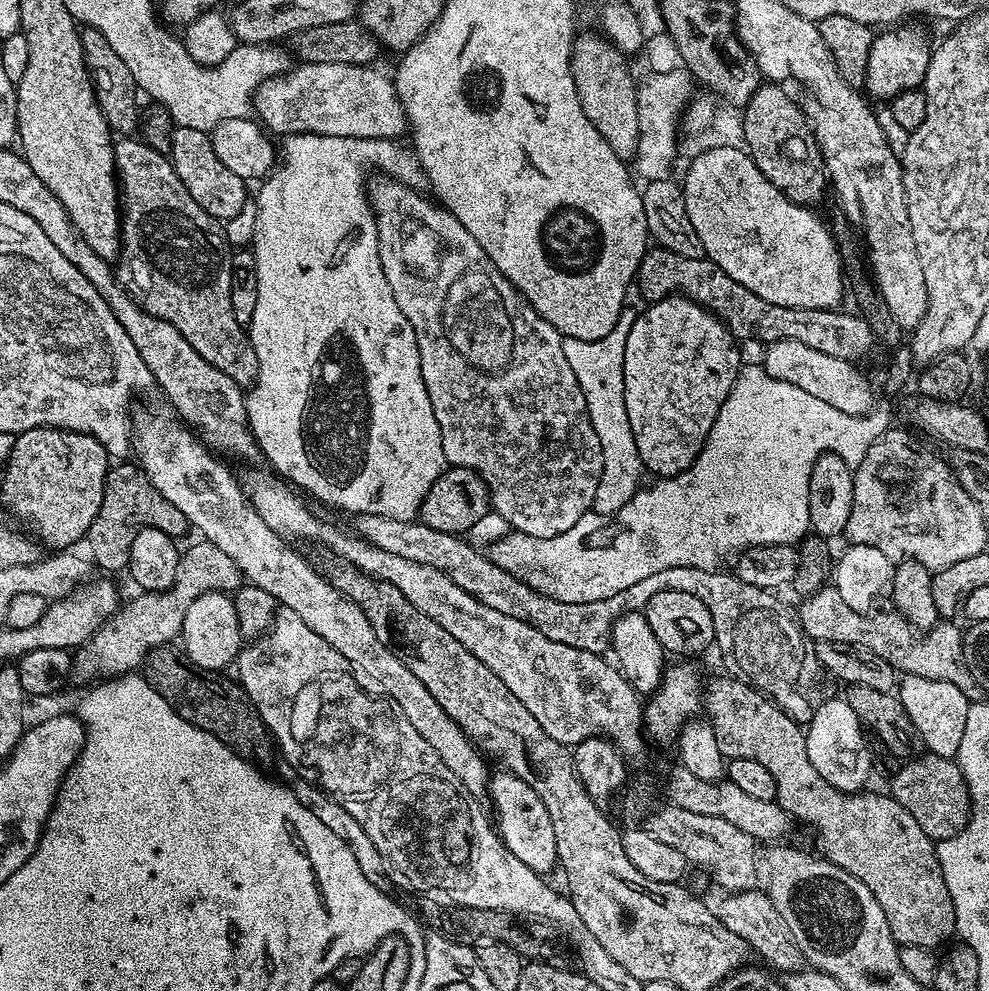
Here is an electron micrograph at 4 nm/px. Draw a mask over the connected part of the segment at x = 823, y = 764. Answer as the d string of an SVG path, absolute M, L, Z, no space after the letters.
M827 697L807 724L805 736L810 762L830 786L840 792L851 793L863 791L867 787L872 758L864 738L866 734L863 725L845 697Z

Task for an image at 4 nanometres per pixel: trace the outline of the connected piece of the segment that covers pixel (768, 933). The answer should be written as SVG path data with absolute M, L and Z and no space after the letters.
M767 891L734 892L723 898L725 900L721 902L720 908L718 907L722 926L726 926L726 930L734 930L734 934L746 941L755 955L757 952L765 960L763 963L769 969L778 968L780 973L787 974L801 971L805 967L806 961L798 950L798 942L794 942L794 934L790 934L790 926L786 926L782 914L774 910L774 902L770 902Z

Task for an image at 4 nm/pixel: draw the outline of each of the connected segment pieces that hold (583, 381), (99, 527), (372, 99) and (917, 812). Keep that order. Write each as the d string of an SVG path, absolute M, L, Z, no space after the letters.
M621 319L616 329L606 334L606 338L602 338L599 342L569 339L564 341L566 362L570 362L570 370L574 370L574 378L578 378L578 386L582 386L590 422L608 420L608 416L624 416L626 413L624 355L626 354L626 338L630 334L631 325L631 319Z
M128 462L117 463L120 464L117 468L116 465L109 467L106 474L106 486L102 494L102 507L98 509L98 518L94 518L86 537L86 545L88 544L89 552L87 552L87 555L90 557L91 563L97 569L105 568L108 572L116 572L119 568L120 571L127 569L130 542L134 542L134 534L138 534L138 530L143 528L162 530L162 534L170 534L173 538L181 538L180 536L190 532L186 514L182 514L182 510L178 510L178 506L173 506L170 502L166 502L166 498L162 498L162 494L158 494L158 490L154 490L150 478L144 473L144 469L135 463L132 463L133 465L124 463Z
M299 63L283 76L265 83L254 100L254 112L259 123L269 133L294 136L297 132L313 132L319 136L341 136L363 140L395 140L409 131L404 107L396 93L391 75L383 76L376 66L362 64L306 64Z
M917 755L915 758L901 763L904 765L897 770L896 777L892 780L890 794L903 808L910 810L914 822L918 822L918 826L922 826L922 830L931 840L934 842L949 840L957 836L968 825L968 817L972 815L972 799L968 793L968 787L964 781L962 770L955 759L947 756L923 755L920 757Z

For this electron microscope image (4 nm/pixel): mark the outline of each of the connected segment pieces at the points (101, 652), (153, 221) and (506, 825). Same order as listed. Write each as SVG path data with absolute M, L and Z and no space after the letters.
M201 539L200 544L192 544L180 557L180 565L178 566L178 574L176 575L176 585L167 588L165 592L140 592L129 602L128 605L121 607L112 613L110 619L100 625L100 629L87 640L85 644L81 644L75 649L74 659L72 662L73 677L80 680L92 680L88 682L101 681L106 672L109 677L115 678L131 673L133 670L145 663L149 652L155 648L160 648L164 644L172 644L179 637L182 630L182 622L186 618L186 610L190 610L190 605L194 602L194 598L202 598L202 594L207 592L223 592L225 594L236 594L240 584L245 583L243 574L238 570L238 566L234 566L232 561L223 550L218 550L218 546L214 546L210 541Z
M135 138L135 140L117 139L114 147L116 149L118 187L122 197L122 223L120 226L122 243L119 257L114 264L114 275L120 287L131 296L133 302L143 312L158 318L162 322L168 322L170 326L174 326L174 330L178 330L178 334L182 334L182 338L186 338L186 342L190 342L190 346L194 346L194 350L198 350L198 354L202 354L202 358L206 358L206 362L210 362L210 366L218 366L218 370L222 370L222 374L234 378L234 382L239 388L247 389L249 386L255 385L260 363L258 362L258 354L254 354L254 346L251 340L248 339L247 331L240 325L238 318L234 318L234 306L230 306L232 257L230 255L230 245L224 238L221 221L216 220L210 214L206 214L206 210L202 210L202 206L198 206L198 202L194 202L194 198L190 198L190 190L186 190L186 186L182 186L182 178L178 178L172 161L167 155L152 149L150 145L145 144L140 138Z
M500 770L500 773L493 775L490 780L490 801L496 807L494 812L494 824L500 833L501 840L530 870L541 874L548 874L551 868L557 867L556 843L554 842L554 825L550 822L550 814L546 814L546 806L542 806L542 798L534 794L522 778L518 778L512 772Z

